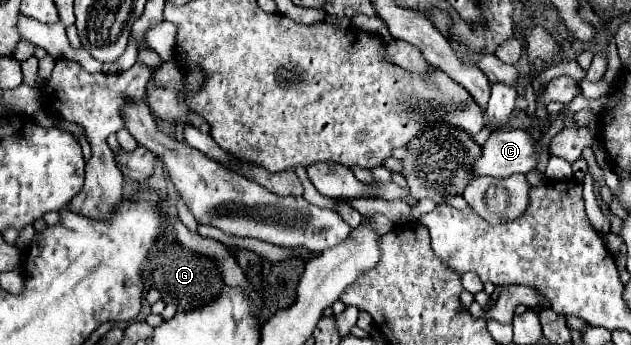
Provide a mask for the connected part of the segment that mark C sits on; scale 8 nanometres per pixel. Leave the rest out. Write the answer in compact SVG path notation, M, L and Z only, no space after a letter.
M524 129L512 131L496 131L488 137L486 145L482 147L482 157L474 163L474 177L490 175L490 177L510 177L514 173L530 173L536 169L538 163L538 141L532 139L530 133Z

